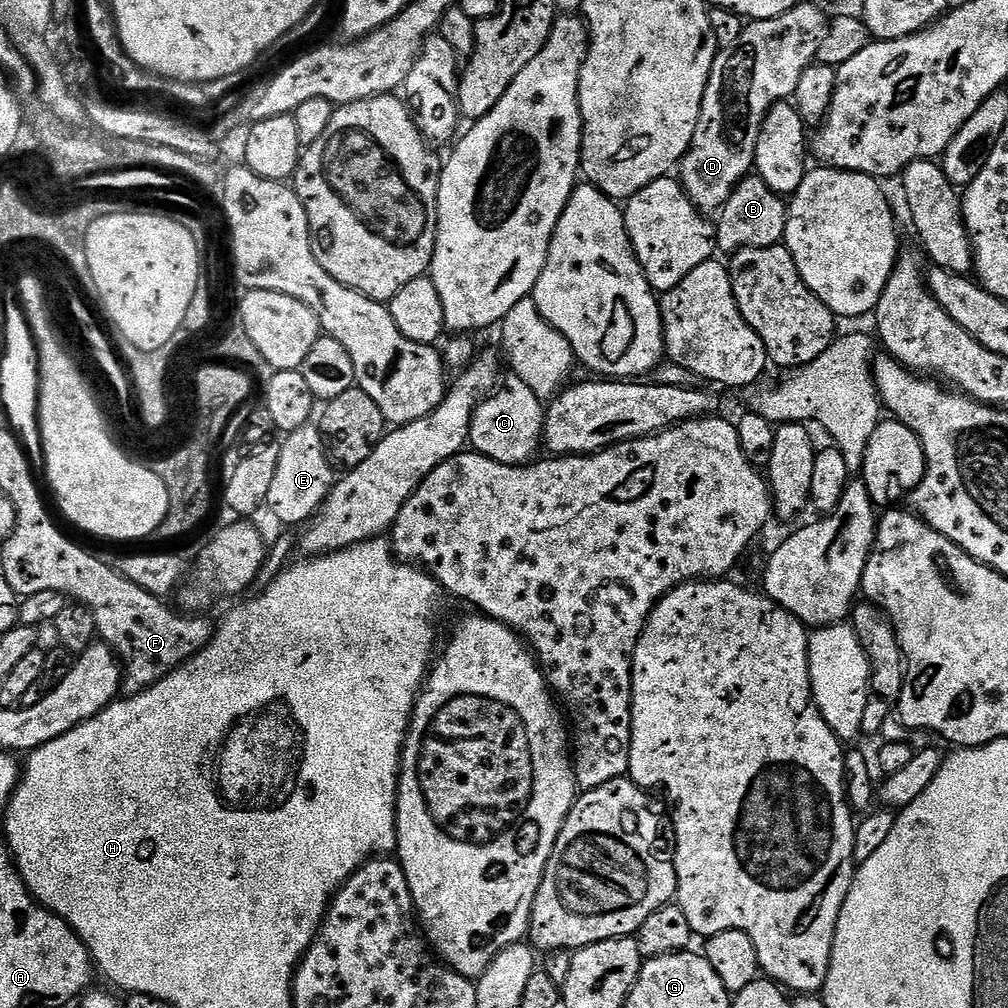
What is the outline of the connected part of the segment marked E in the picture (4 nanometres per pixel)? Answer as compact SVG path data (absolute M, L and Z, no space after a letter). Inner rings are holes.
M309 422L298 430L287 433L280 444L278 470L274 470L274 482L270 482L270 494L266 505L284 526L307 525L324 505L332 490L334 464L324 448L323 434L315 423Z

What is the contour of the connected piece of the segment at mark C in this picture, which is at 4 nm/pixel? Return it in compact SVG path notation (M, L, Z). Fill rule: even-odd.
M515 374L506 376L503 377L504 385L502 380L499 387L485 396L474 410L468 438L471 447L486 458L503 464L524 466L535 461L538 456L536 451L541 451L546 408L541 397L536 396L534 390L530 390L526 382L522 382L522 378L518 378Z

